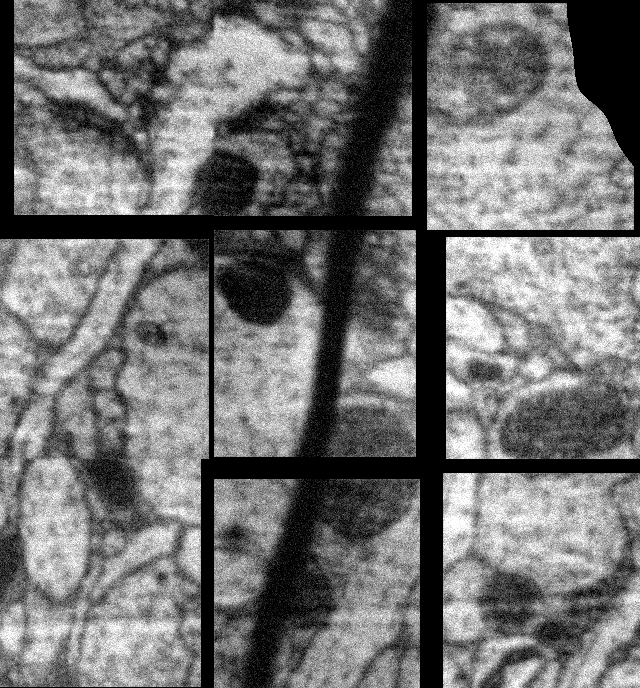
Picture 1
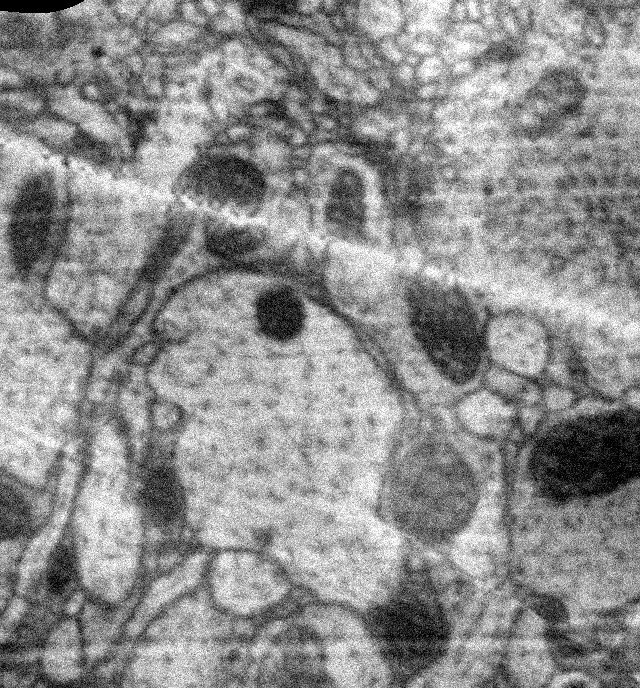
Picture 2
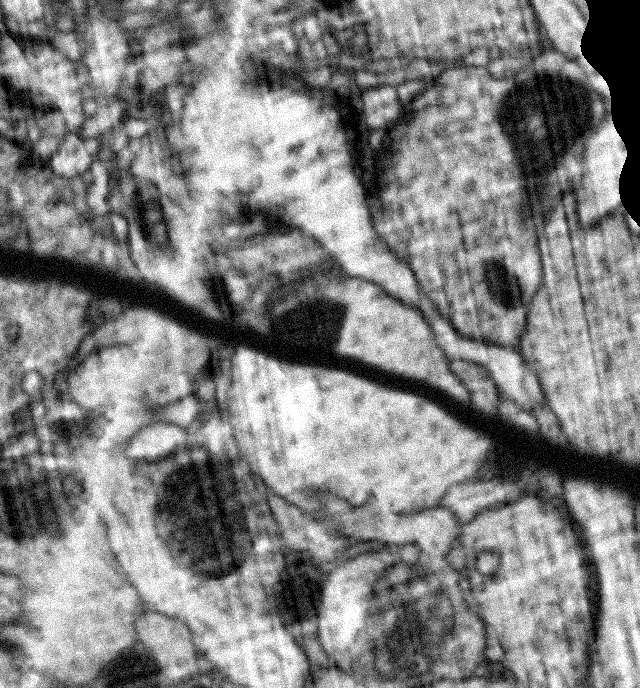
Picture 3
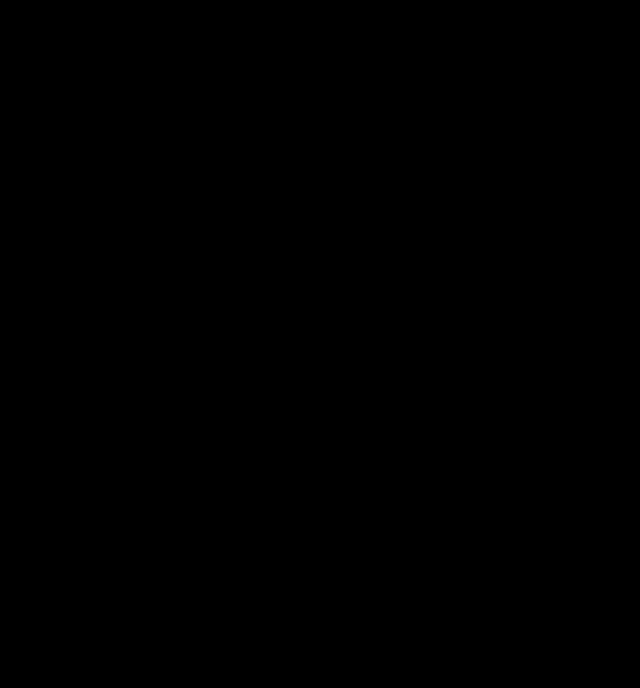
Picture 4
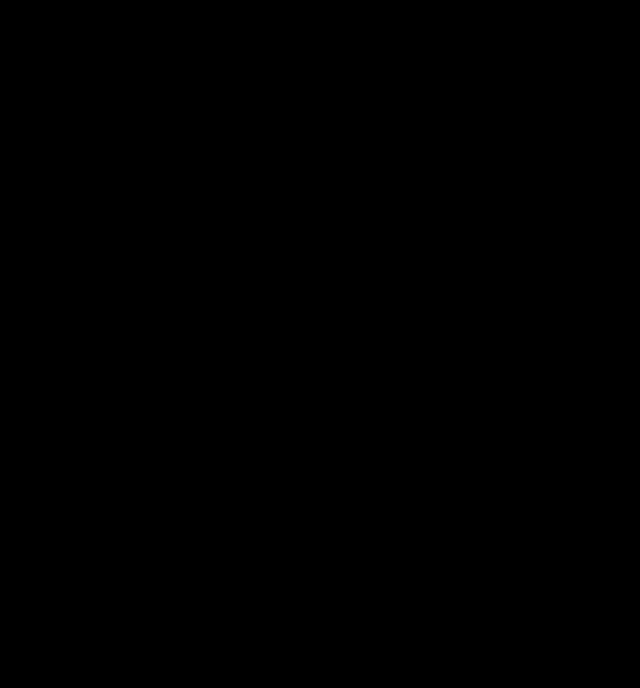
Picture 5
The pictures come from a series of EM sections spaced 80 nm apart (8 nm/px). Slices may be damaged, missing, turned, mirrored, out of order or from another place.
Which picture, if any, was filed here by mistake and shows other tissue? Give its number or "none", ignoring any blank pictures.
none

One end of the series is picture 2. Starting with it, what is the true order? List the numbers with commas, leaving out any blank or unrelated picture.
2, 1, 3

